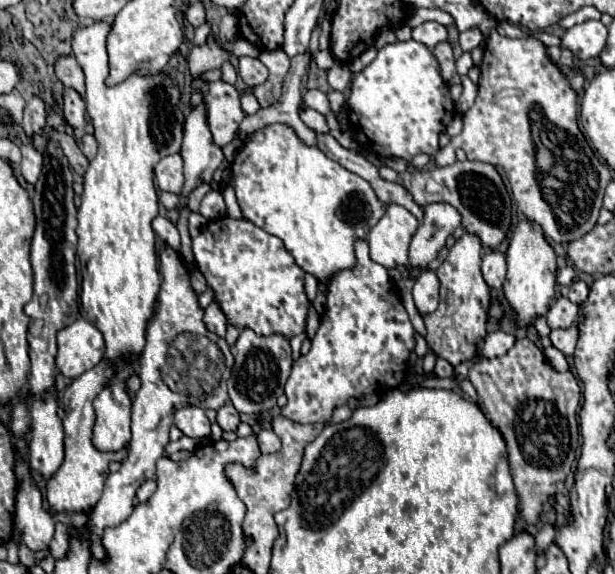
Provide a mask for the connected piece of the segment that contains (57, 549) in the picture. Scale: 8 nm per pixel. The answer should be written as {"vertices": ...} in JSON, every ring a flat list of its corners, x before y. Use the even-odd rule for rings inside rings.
{"vertices":[[61,522,55,526,55,536,49,544,49,552,53,554,53,558,61,558,67,552,67,530]]}

